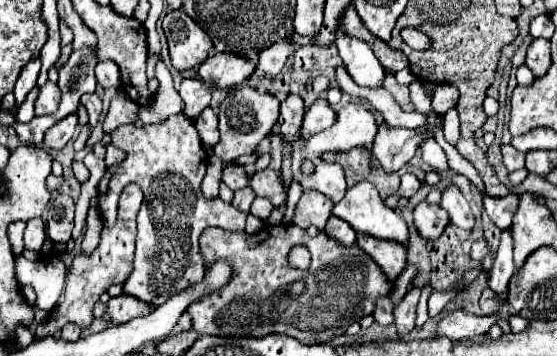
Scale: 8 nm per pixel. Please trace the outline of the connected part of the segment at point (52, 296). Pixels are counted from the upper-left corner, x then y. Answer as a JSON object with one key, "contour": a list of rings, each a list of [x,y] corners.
{"contour":[[[58,254],[42,256],[36,262],[26,260],[24,256],[16,258],[16,278],[22,286],[32,286],[36,292],[36,306],[44,312],[50,312],[62,290],[66,280],[66,264]]]}

